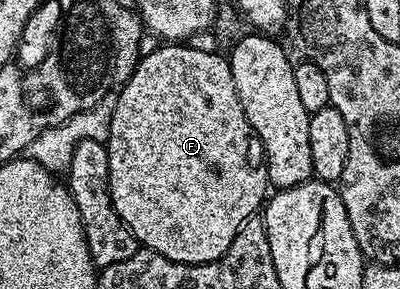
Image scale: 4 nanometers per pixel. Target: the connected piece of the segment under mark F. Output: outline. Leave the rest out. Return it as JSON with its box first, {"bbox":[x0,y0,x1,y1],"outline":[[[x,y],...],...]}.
{"bbox":[107,43,270,265],"outline":[[[164,43],[161,49],[152,49],[143,54],[136,70],[130,79],[120,86],[116,93],[114,115],[110,119],[110,135],[107,139],[108,147],[108,186],[110,199],[114,203],[114,211],[130,227],[137,241],[143,248],[154,251],[171,261],[186,263],[187,265],[201,265],[210,263],[221,257],[234,243],[234,235],[246,223],[248,217],[253,216],[265,204],[270,193],[268,184],[268,163],[263,156],[248,157],[248,137],[250,130],[248,120],[242,111],[242,103],[238,99],[238,91],[234,87],[232,63],[227,56],[220,53],[211,53],[208,49],[191,49],[188,43]]]}

